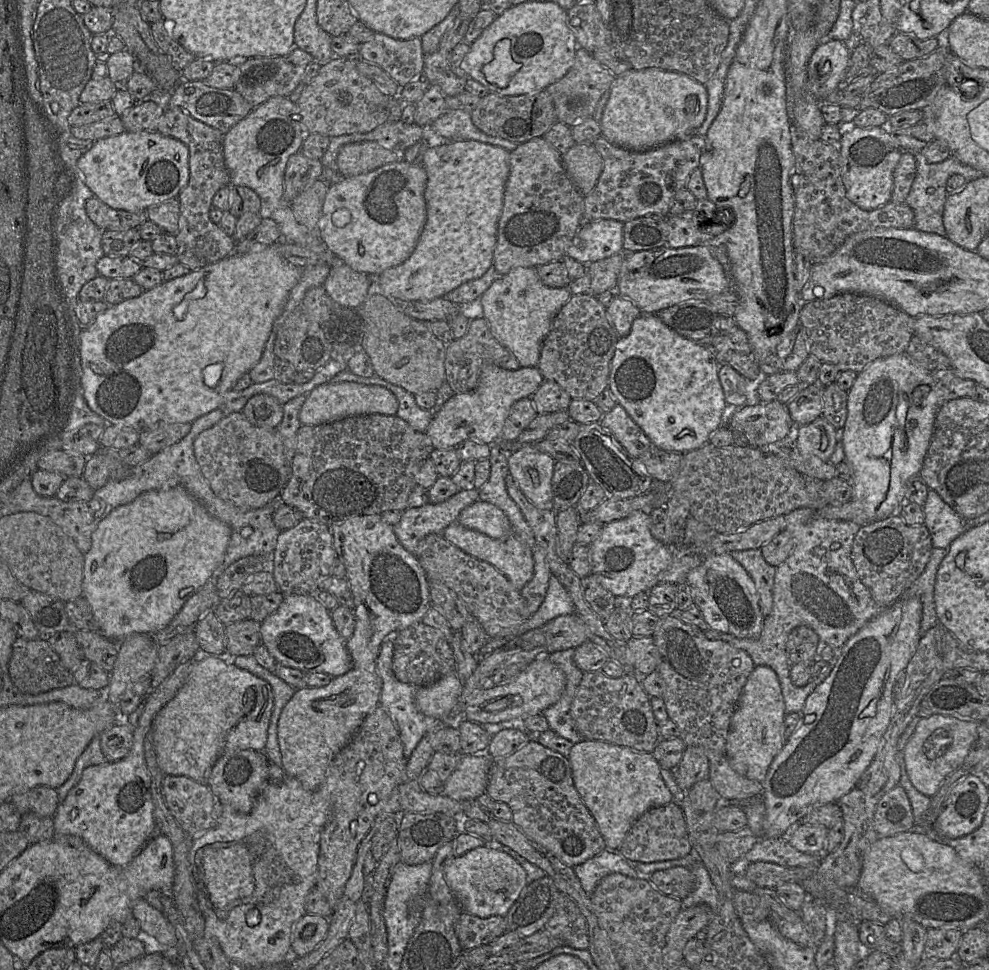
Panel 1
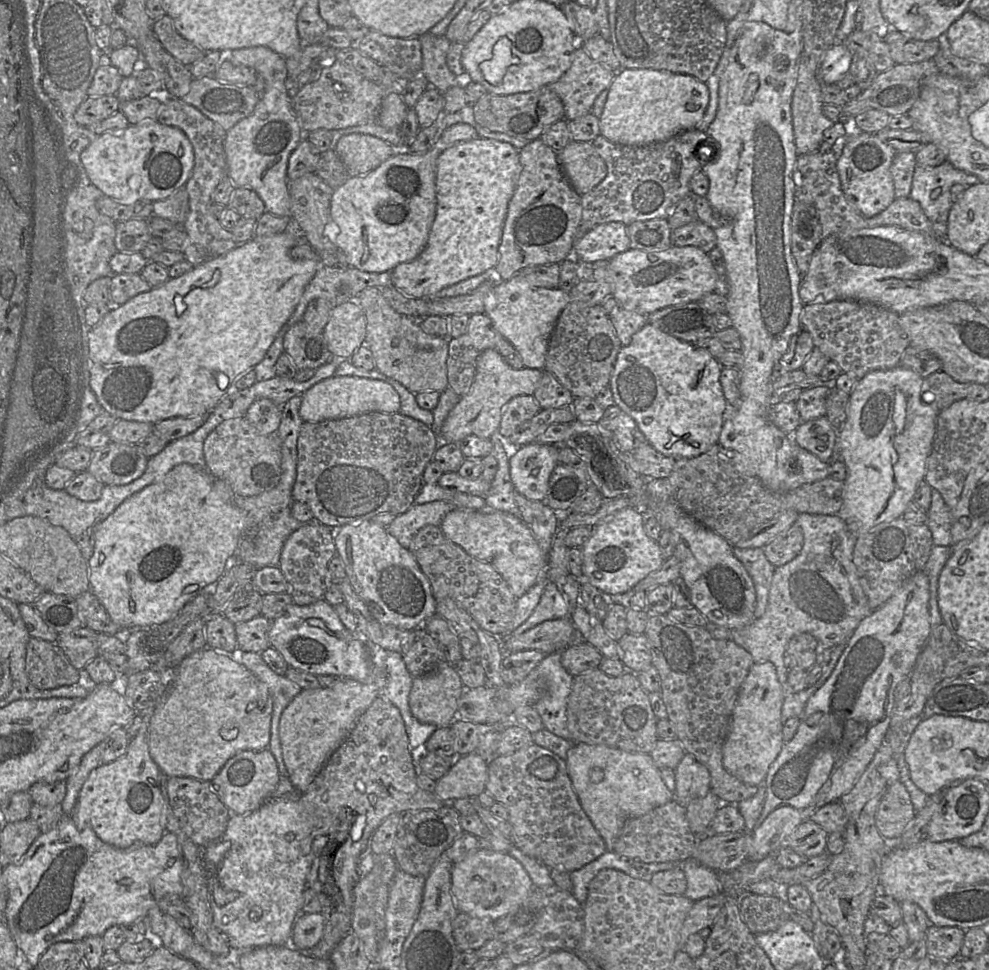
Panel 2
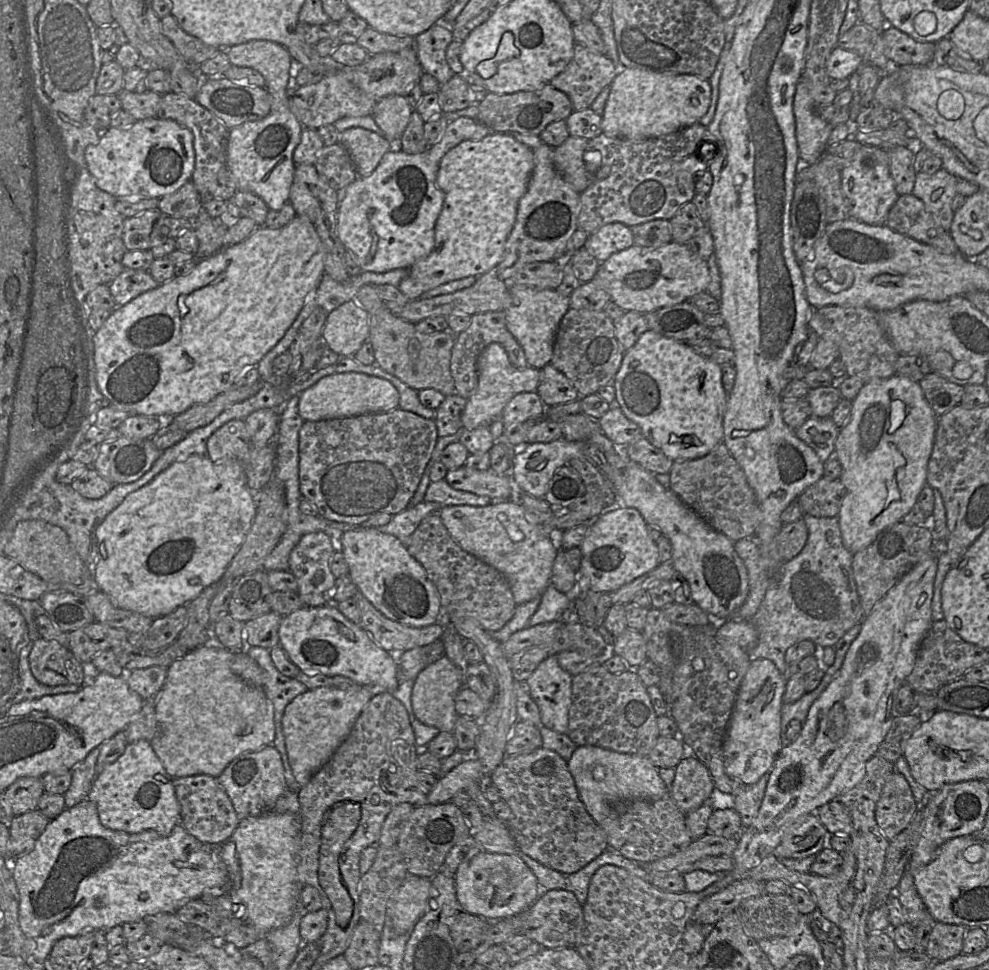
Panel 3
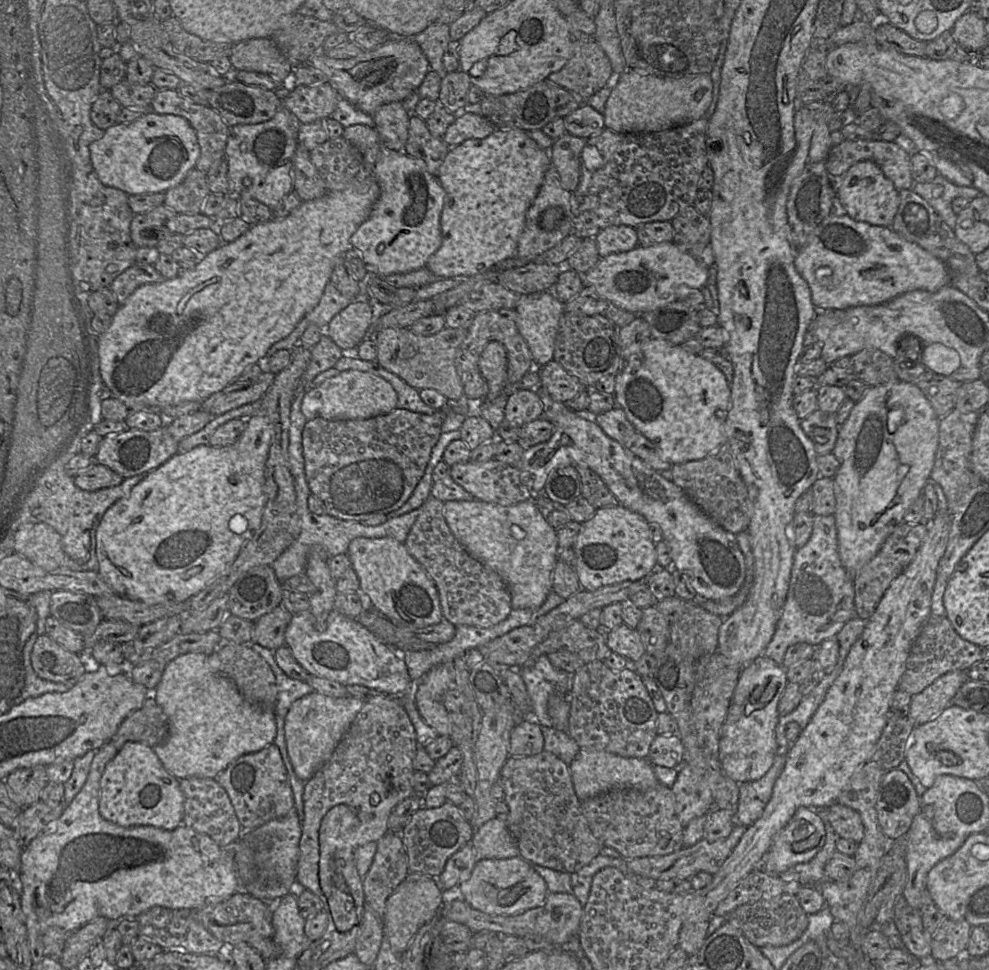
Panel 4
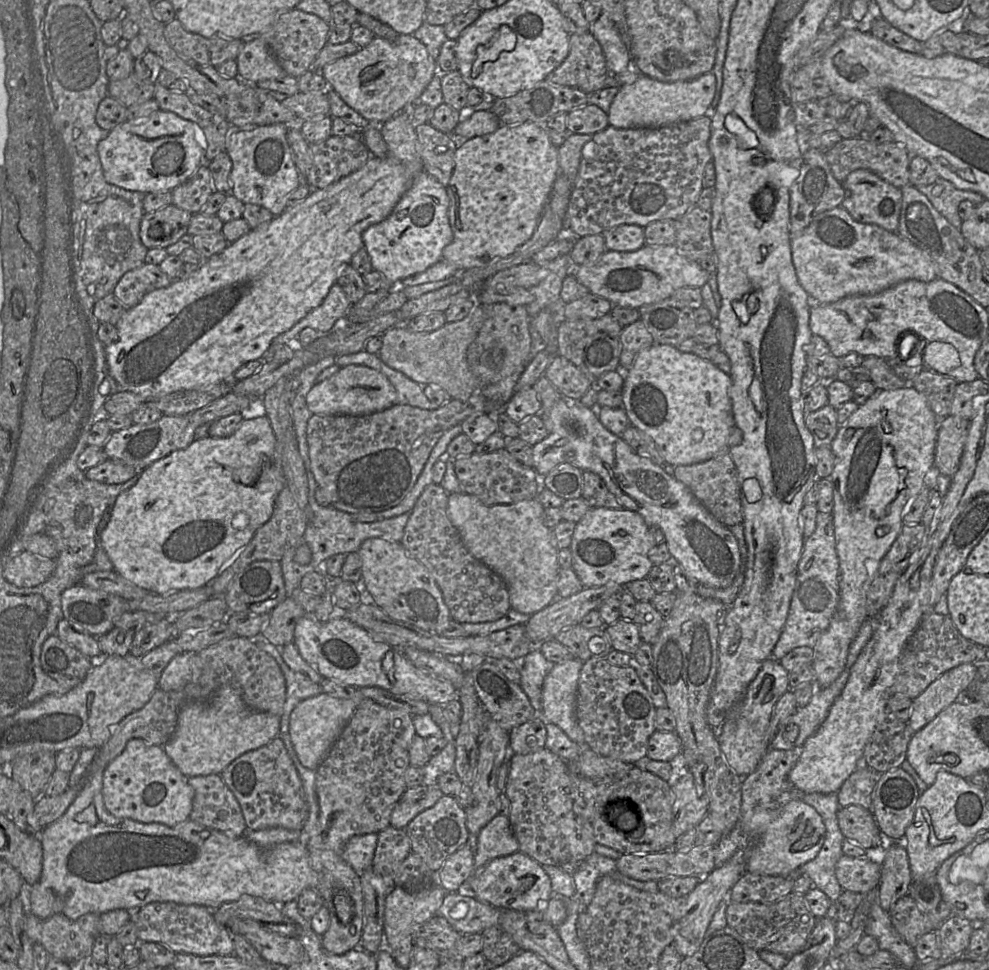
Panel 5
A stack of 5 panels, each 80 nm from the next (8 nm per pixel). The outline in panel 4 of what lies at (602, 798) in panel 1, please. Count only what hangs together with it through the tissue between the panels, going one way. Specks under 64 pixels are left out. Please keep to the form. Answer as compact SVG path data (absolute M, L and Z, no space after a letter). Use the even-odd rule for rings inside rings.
M582 747L569 764L575 793L580 801L593 798L613 789L636 789L645 791L660 782L653 765L647 759L622 757L610 752Z

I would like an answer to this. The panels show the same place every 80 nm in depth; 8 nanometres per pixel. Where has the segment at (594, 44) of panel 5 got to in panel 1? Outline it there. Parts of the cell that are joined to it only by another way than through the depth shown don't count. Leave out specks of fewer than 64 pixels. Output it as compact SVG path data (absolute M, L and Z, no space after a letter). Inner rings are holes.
M579 48L575 54L574 64L567 74L545 89L553 100L557 121L570 127L593 117L600 98L611 88L616 77L598 63L591 54L583 48Z

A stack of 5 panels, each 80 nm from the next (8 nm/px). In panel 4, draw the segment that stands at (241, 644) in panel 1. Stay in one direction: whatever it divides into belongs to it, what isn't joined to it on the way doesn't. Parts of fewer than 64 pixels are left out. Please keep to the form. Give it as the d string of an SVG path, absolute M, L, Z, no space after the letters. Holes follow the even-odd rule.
M277 606L271 612L256 621L251 634L251 642L270 650L276 650L285 645L285 630L293 614L282 606Z

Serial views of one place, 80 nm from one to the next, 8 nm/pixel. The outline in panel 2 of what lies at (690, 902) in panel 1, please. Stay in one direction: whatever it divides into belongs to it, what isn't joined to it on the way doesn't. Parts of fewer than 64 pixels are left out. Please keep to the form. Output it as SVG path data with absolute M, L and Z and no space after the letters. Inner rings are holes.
M693 858L681 861L678 867L683 870L687 880L684 895L693 902L722 893L719 872L702 865Z

